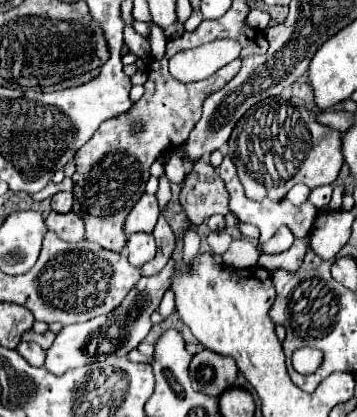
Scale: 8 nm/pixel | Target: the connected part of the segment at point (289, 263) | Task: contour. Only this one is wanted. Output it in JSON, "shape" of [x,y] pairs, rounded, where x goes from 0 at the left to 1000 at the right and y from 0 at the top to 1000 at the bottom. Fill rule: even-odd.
{"shape":[[[832,573],[815,597],[782,607],[782,612],[731,612],[725,635],[748,650],[770,645],[798,645],[798,650],[832,650],[838,635],[849,631],[849,616],[860,607],[860,583],[849,573]]]}

